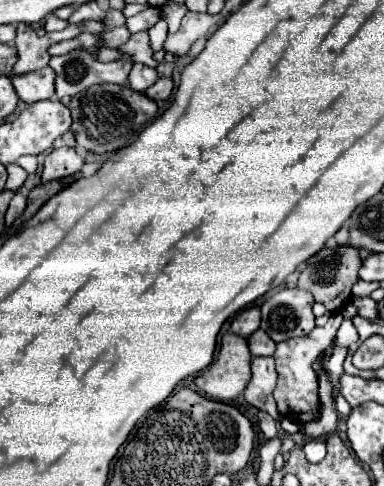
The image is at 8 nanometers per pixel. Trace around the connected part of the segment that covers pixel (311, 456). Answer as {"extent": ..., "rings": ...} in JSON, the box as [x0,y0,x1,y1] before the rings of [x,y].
{"extent":[305,438,325,462],"rings":[[[315,438],[315,440],[309,440],[305,444],[305,454],[307,454],[307,460],[309,462],[319,462],[323,456],[325,456],[325,440],[323,438]]]}

